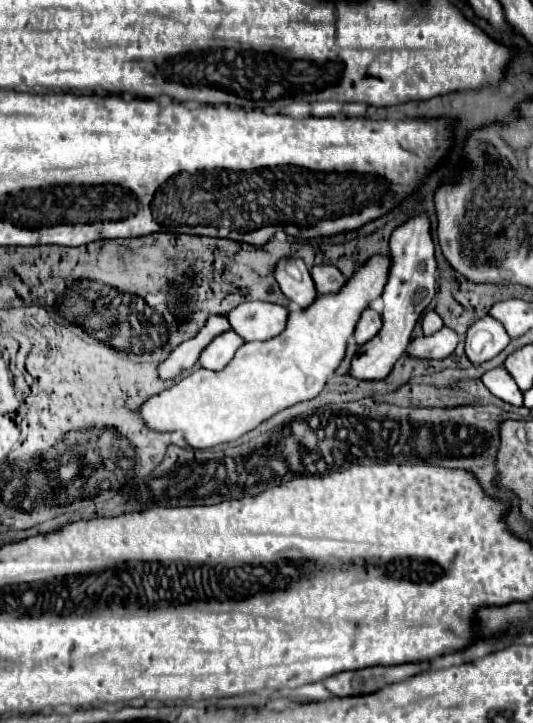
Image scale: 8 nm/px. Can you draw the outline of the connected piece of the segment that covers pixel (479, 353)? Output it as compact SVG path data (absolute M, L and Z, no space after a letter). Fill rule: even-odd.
M483 316L467 330L465 354L471 362L485 362L497 356L509 344L509 334L495 318Z

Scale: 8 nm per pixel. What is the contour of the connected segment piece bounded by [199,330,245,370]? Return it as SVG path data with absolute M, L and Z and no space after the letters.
M229 330L227 334L217 336L203 352L201 352L201 366L207 370L223 370L231 358L235 356L235 352L239 350L239 346L243 346L245 340L239 338L239 334L233 334L233 330Z

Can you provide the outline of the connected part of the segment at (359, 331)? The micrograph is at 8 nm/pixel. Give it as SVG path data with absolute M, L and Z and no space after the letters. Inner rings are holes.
M367 308L361 314L361 318L357 322L357 328L355 328L357 346L363 346L365 342L369 342L379 330L381 330L381 316L373 308Z

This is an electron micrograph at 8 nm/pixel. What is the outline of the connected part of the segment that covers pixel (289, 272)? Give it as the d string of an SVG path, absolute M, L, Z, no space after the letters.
M281 258L275 266L275 280L297 308L307 308L317 298L315 284L301 258Z

